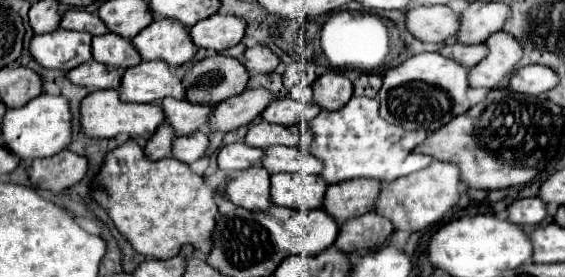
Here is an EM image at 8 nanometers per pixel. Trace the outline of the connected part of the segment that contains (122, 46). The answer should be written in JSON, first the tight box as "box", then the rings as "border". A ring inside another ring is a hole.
{"box":[93,33,143,69],"border":[[[115,33],[93,37],[93,59],[99,63],[113,65],[117,69],[129,69],[143,61],[131,39],[125,39]]]}

